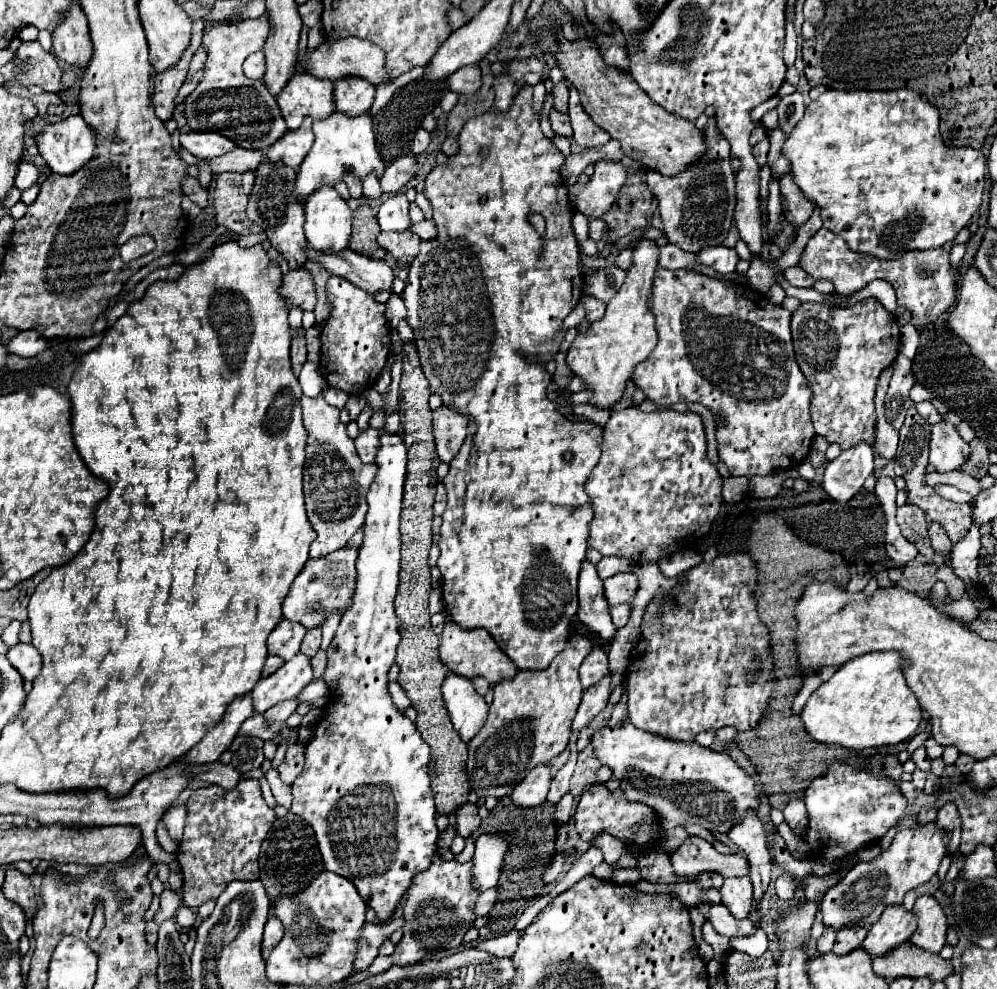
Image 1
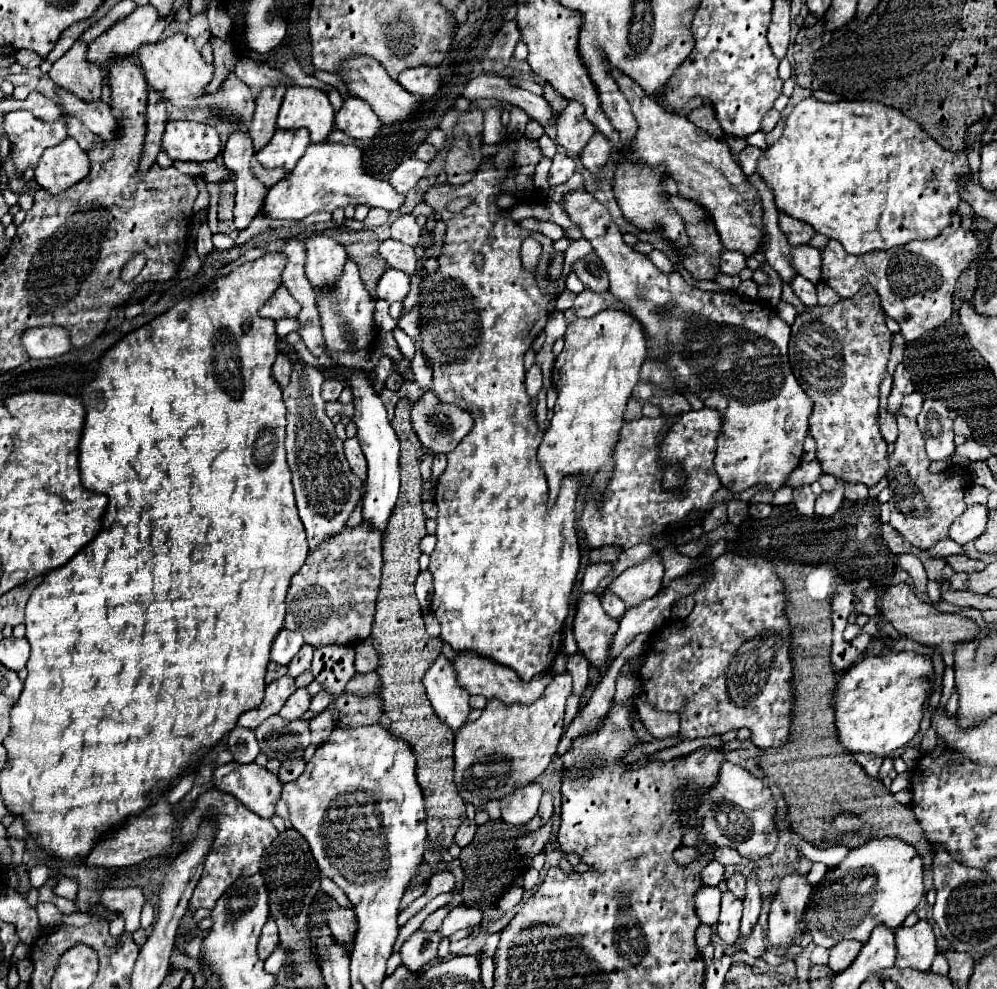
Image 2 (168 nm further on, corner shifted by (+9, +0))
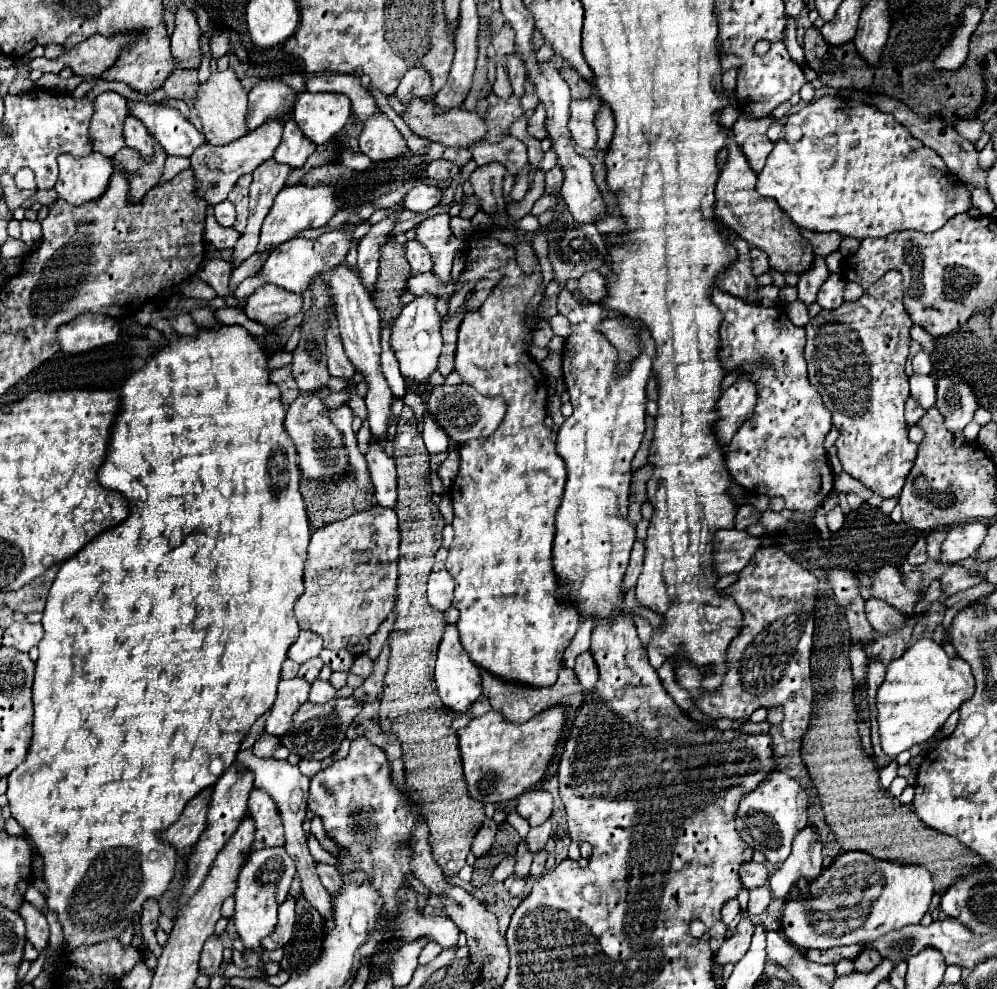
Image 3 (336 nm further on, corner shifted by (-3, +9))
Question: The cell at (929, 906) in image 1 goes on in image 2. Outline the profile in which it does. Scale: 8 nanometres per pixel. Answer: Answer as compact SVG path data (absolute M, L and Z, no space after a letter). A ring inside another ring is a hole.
M920 920L916 926L902 926L896 930L896 968L912 968L930 972L934 956L938 954L932 926Z

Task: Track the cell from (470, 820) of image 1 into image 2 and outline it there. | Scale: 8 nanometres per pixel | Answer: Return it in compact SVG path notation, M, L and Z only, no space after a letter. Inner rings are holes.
M466 820L466 822L458 828L458 832L456 832L456 844L458 844L460 848L468 846L468 844L472 842L474 834L476 834L476 824L474 824L474 820Z

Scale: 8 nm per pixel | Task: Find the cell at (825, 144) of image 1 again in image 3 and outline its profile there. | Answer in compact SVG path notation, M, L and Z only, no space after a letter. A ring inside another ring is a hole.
M824 95L788 115L788 125L798 125L802 137L796 143L788 143L786 139L774 143L758 175L756 191L762 197L776 199L798 227L824 233L836 231L862 241L866 237L886 237L888 233L906 229L930 233L940 229L950 217L970 209L968 187L960 183L954 173L948 173L940 155L922 141L916 141L892 113L888 115L880 109L872 109L872 105L852 103L836 95Z

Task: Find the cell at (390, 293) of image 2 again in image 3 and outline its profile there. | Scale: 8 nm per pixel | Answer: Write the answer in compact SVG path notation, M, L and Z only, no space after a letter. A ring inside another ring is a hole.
M418 273L414 277L408 277L406 291L412 295L452 295L454 283L440 283L432 273Z

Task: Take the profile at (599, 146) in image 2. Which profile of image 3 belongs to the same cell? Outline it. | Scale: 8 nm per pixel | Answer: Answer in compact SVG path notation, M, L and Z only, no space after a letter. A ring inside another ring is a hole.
M602 103L600 111L598 111L598 117L596 117L596 127L598 127L598 143L596 143L596 149L600 151L606 151L610 141L612 141L612 135L614 135L614 113L612 109L608 107L608 103Z

